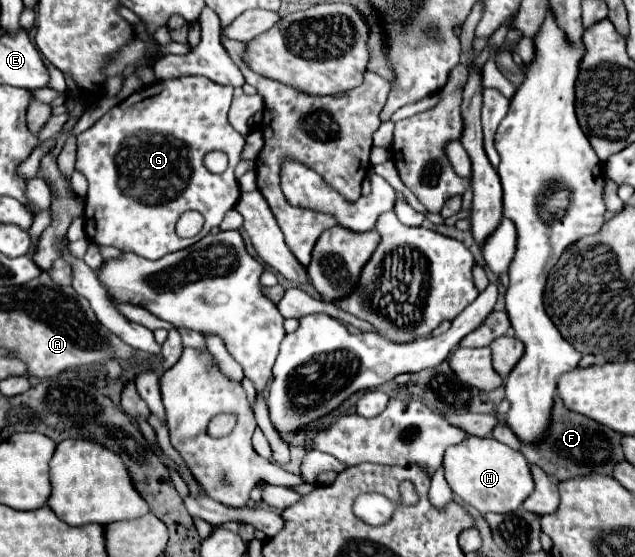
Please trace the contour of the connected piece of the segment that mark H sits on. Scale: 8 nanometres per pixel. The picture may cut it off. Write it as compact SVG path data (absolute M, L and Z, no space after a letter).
M469 435L461 443L451 445L443 457L443 471L453 493L483 515L517 511L533 493L533 477L527 459L493 437Z

